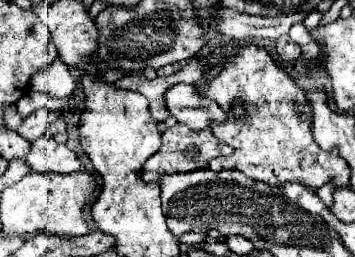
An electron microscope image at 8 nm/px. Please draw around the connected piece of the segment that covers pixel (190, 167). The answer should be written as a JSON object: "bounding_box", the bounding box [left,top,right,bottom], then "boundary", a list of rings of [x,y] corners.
{"bounding_box":[142,123,234,181],"boundary":[[[176,123],[174,127],[166,129],[166,133],[162,135],[162,147],[160,151],[156,151],[142,167],[142,179],[144,181],[158,181],[164,173],[190,173],[196,169],[204,169],[208,167],[208,161],[220,155],[230,155],[234,149],[226,143],[218,143],[216,137],[212,135],[212,131],[192,131],[186,125]]]}

